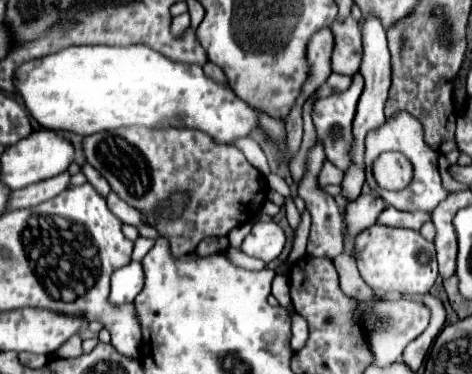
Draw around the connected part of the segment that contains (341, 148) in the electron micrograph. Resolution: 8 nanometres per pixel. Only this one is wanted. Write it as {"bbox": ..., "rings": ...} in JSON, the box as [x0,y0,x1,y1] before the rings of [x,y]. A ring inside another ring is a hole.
{"bbox":[312,74,364,170],"rings":[[[354,74],[352,76],[352,84],[348,90],[344,92],[336,92],[328,98],[322,98],[314,104],[314,110],[312,110],[312,120],[314,120],[314,126],[316,126],[316,132],[318,132],[318,138],[322,138],[324,142],[324,152],[326,152],[326,158],[338,166],[340,170],[346,170],[350,158],[348,158],[348,146],[352,144],[352,120],[354,120],[354,114],[356,114],[356,104],[358,104],[358,98],[362,94],[362,88],[364,88],[364,80],[360,74]]]}

